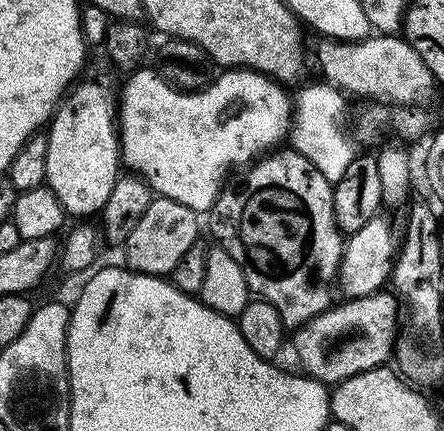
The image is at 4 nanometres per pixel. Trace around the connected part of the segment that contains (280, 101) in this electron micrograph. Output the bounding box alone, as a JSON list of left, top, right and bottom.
[118,68,293,211]

